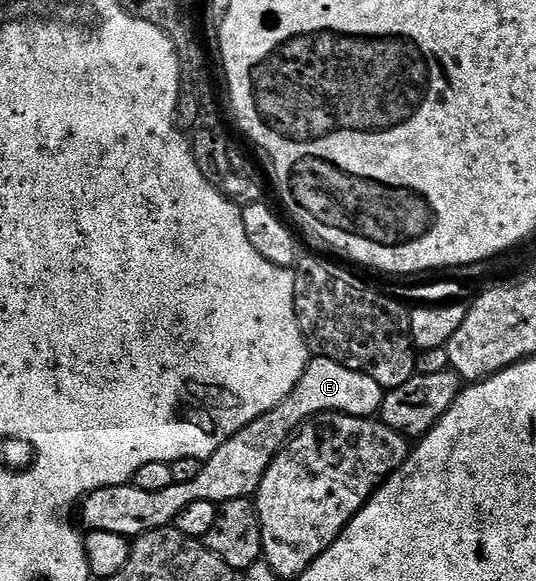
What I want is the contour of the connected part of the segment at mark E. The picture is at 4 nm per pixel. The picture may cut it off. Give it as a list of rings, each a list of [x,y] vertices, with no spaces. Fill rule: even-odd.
[[[312,357],[301,380],[297,380],[293,392],[289,392],[285,401],[225,440],[225,444],[221,444],[221,448],[217,448],[217,452],[213,452],[213,456],[204,461],[201,472],[197,472],[195,479],[175,482],[169,488],[161,488],[161,492],[145,492],[145,488],[128,484],[97,488],[97,492],[88,494],[81,503],[86,529],[113,532],[122,538],[134,540],[145,532],[172,525],[180,512],[197,500],[222,504],[254,495],[269,464],[273,464],[275,457],[283,451],[283,447],[307,419],[316,418],[318,414],[348,414],[370,418],[382,411],[384,393],[383,386],[377,384],[373,376],[345,368],[345,364],[337,364],[337,360]]]

